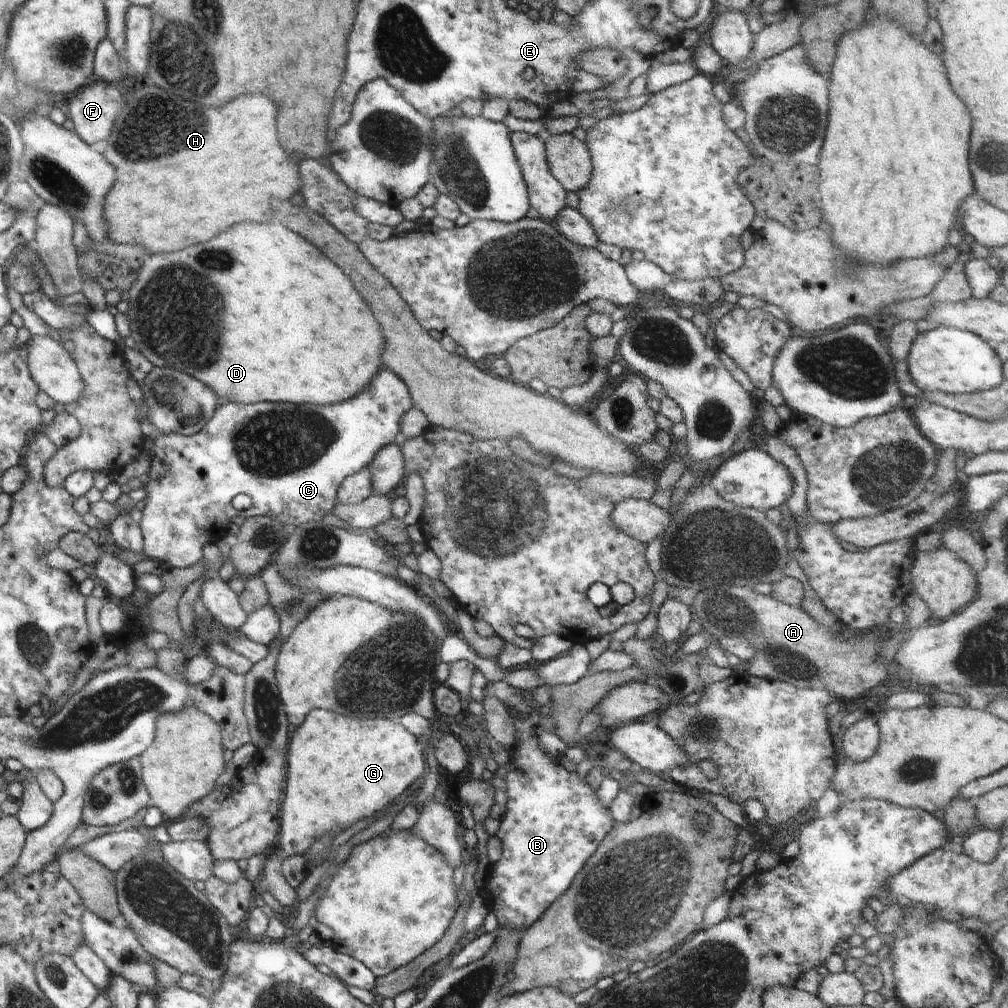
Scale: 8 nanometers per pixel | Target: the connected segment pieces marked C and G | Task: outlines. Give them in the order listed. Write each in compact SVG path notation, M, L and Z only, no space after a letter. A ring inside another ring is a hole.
M384 368L360 394L338 404L296 404L292 414L292 404L227 403L218 406L198 434L157 434L152 438L153 463L148 472L150 480L145 486L148 496L140 522L144 542L142 554L151 558L148 560L157 561L165 572L198 564L203 559L204 546L212 534L222 528L228 529L234 517L268 516L292 526L323 521L337 504L336 494L340 484L348 476L368 467L384 446L396 440L400 434L400 420L410 408L414 408L414 400L406 382ZM238 494L250 497L250 508L240 512L231 505Z
M323 709L308 712L302 725L291 729L290 733L286 751L285 798L281 804L276 847L284 850L286 857L300 855L322 836L337 836L358 820L388 808L419 777L427 773L422 749L418 740L404 726L391 719L351 718Z

